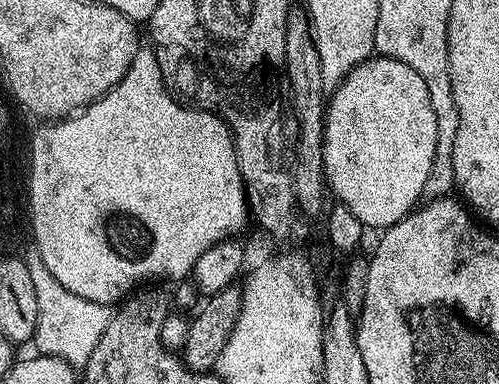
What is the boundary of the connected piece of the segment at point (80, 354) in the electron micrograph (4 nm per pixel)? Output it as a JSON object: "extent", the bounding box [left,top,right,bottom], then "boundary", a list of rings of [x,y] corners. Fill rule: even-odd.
{"extent":[23,246,110,362],"boundary":[[[29,246],[23,253],[23,259],[31,274],[31,284],[35,286],[37,299],[35,344],[41,347],[38,349],[42,353],[50,356],[60,356],[70,362],[84,361],[104,334],[105,327],[109,325],[110,313],[102,305],[69,292],[62,284],[58,284],[53,275],[46,270],[36,247]]]}

